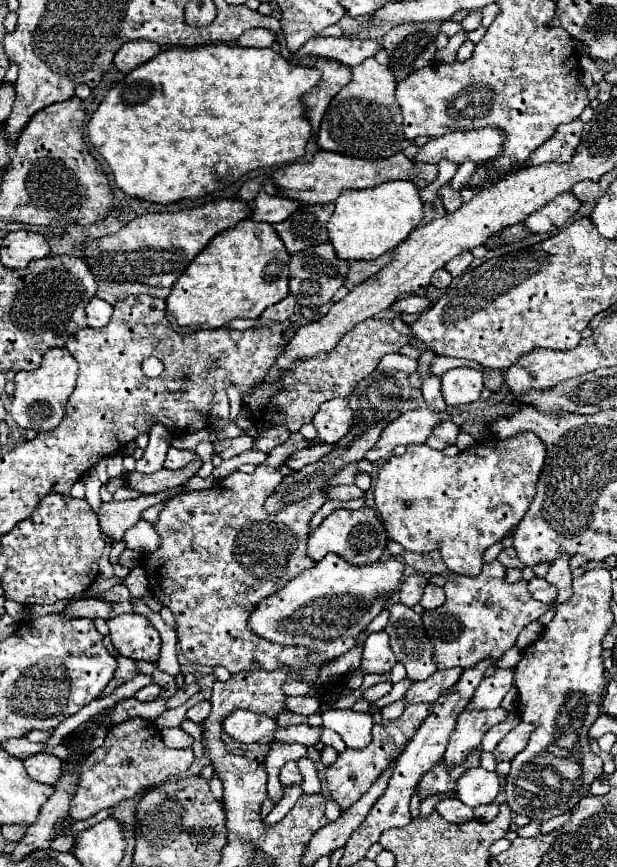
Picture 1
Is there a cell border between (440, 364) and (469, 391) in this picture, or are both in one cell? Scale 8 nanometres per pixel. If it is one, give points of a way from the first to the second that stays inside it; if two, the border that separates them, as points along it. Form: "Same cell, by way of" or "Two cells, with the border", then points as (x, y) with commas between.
Two cells, with the border (441, 377), (445, 373), (447, 373), (449, 369), (456, 369), (457, 367), (471, 367), (472, 369), (477, 369), (478, 371), (482, 372)

